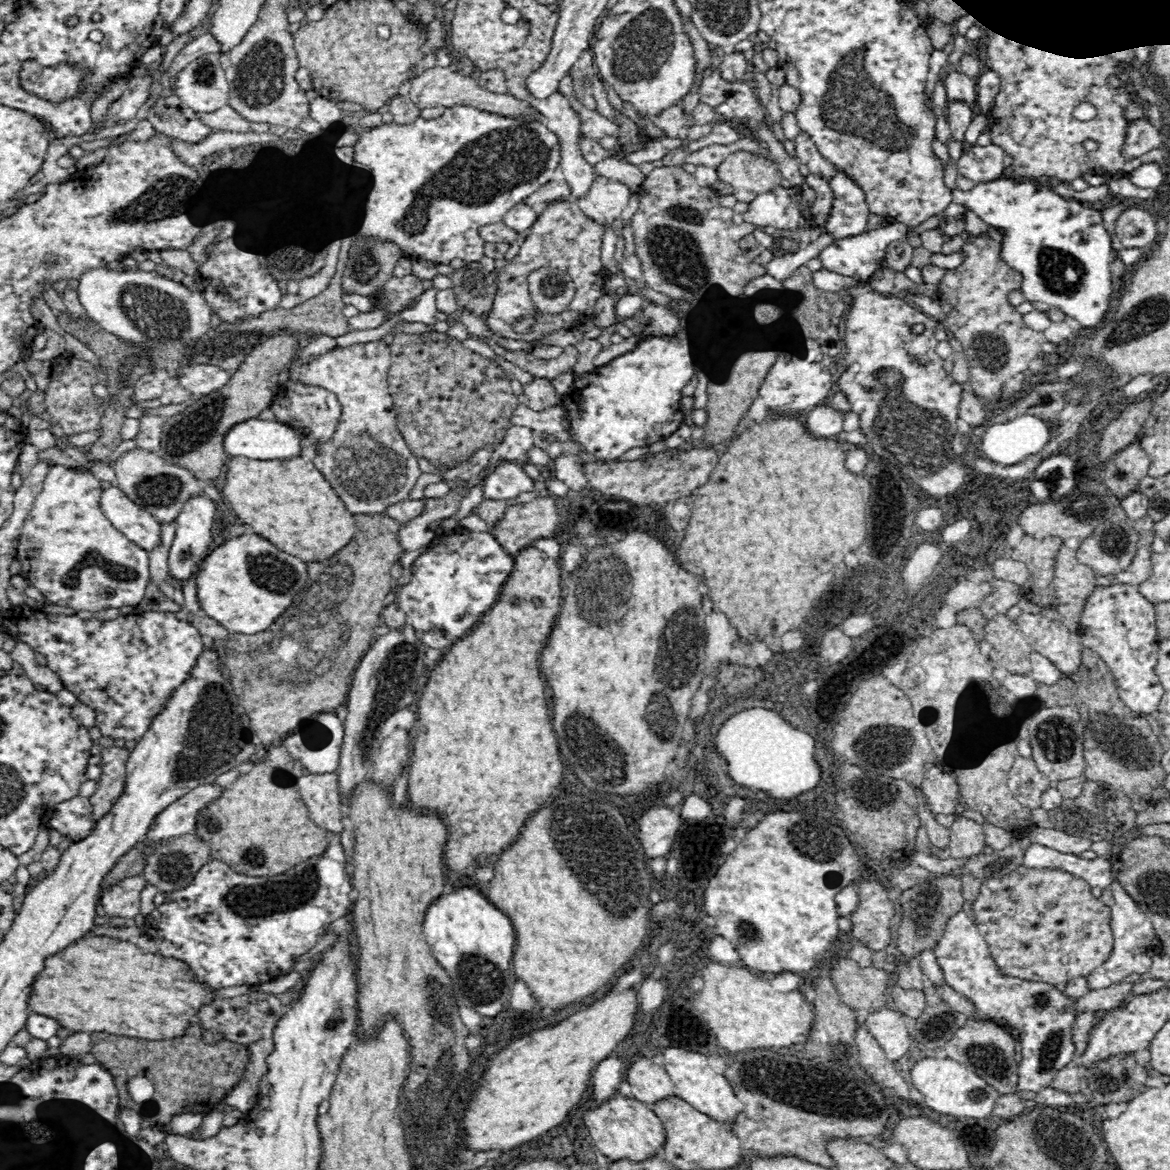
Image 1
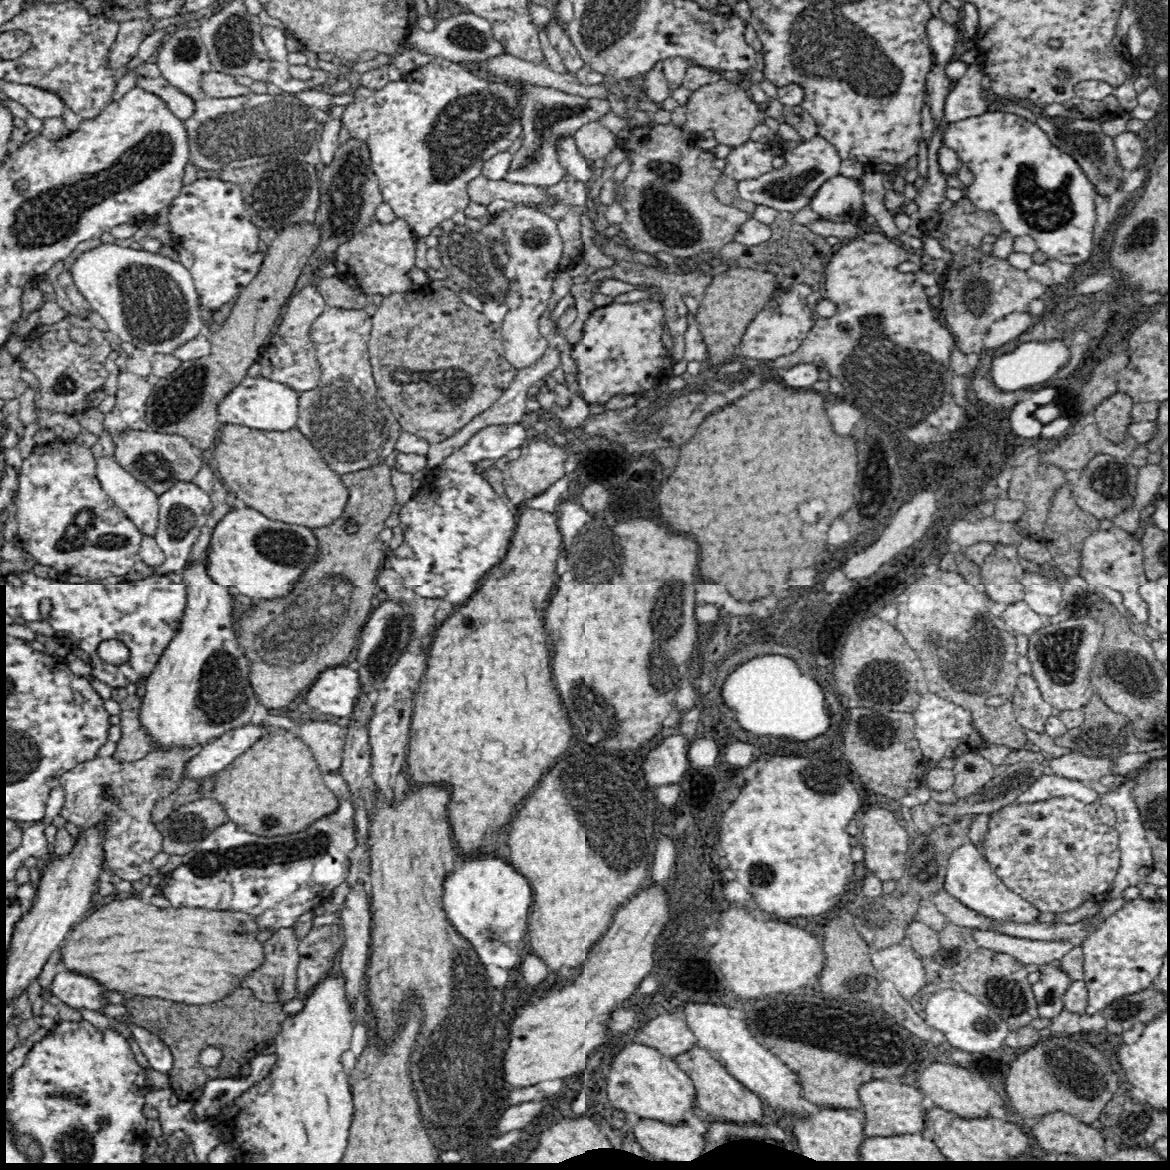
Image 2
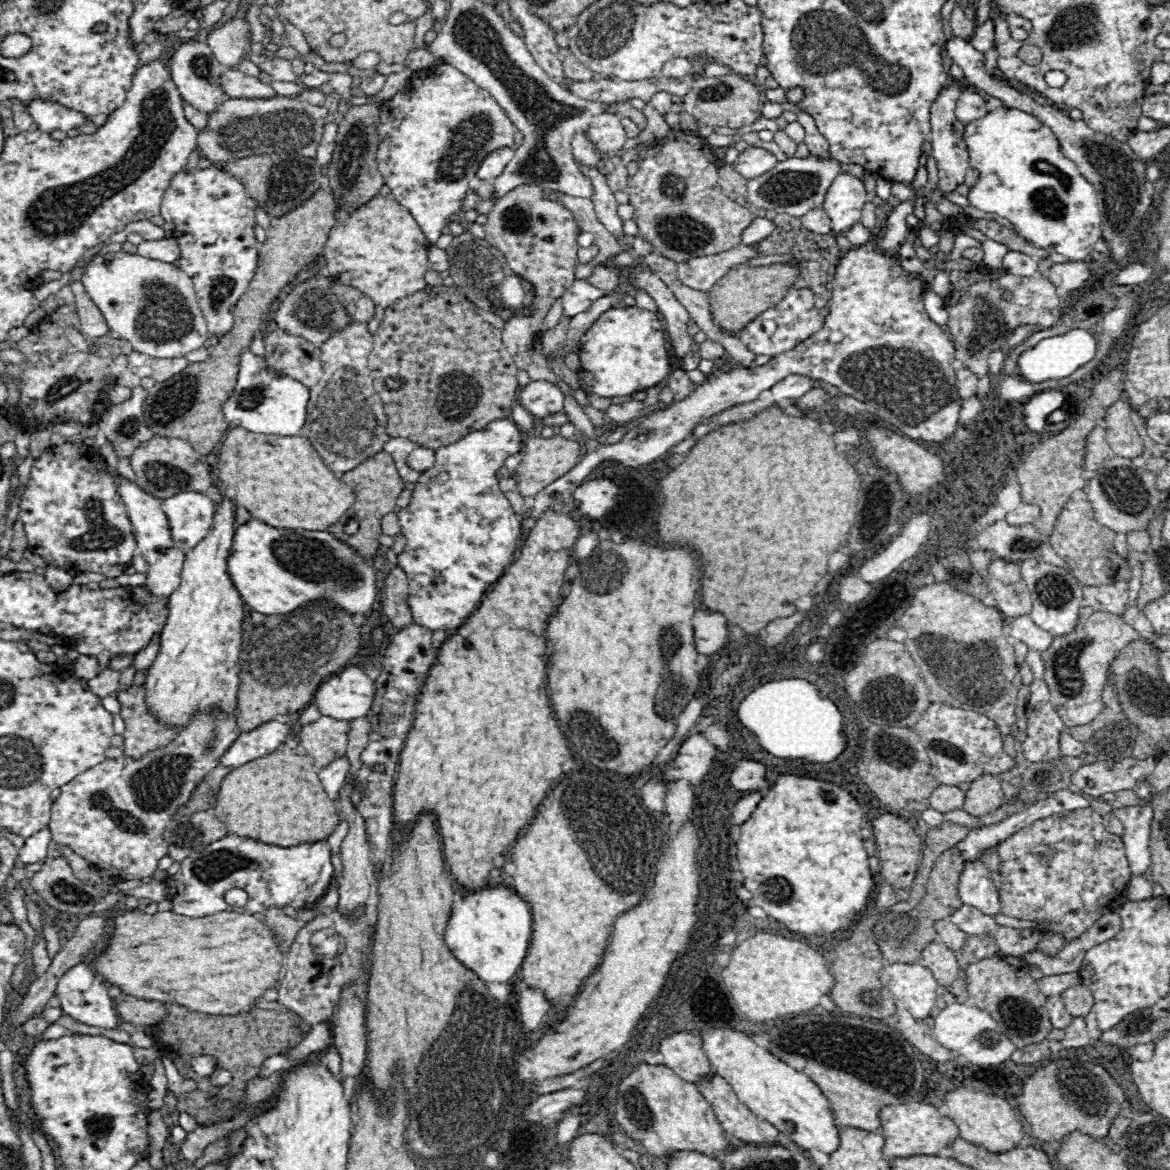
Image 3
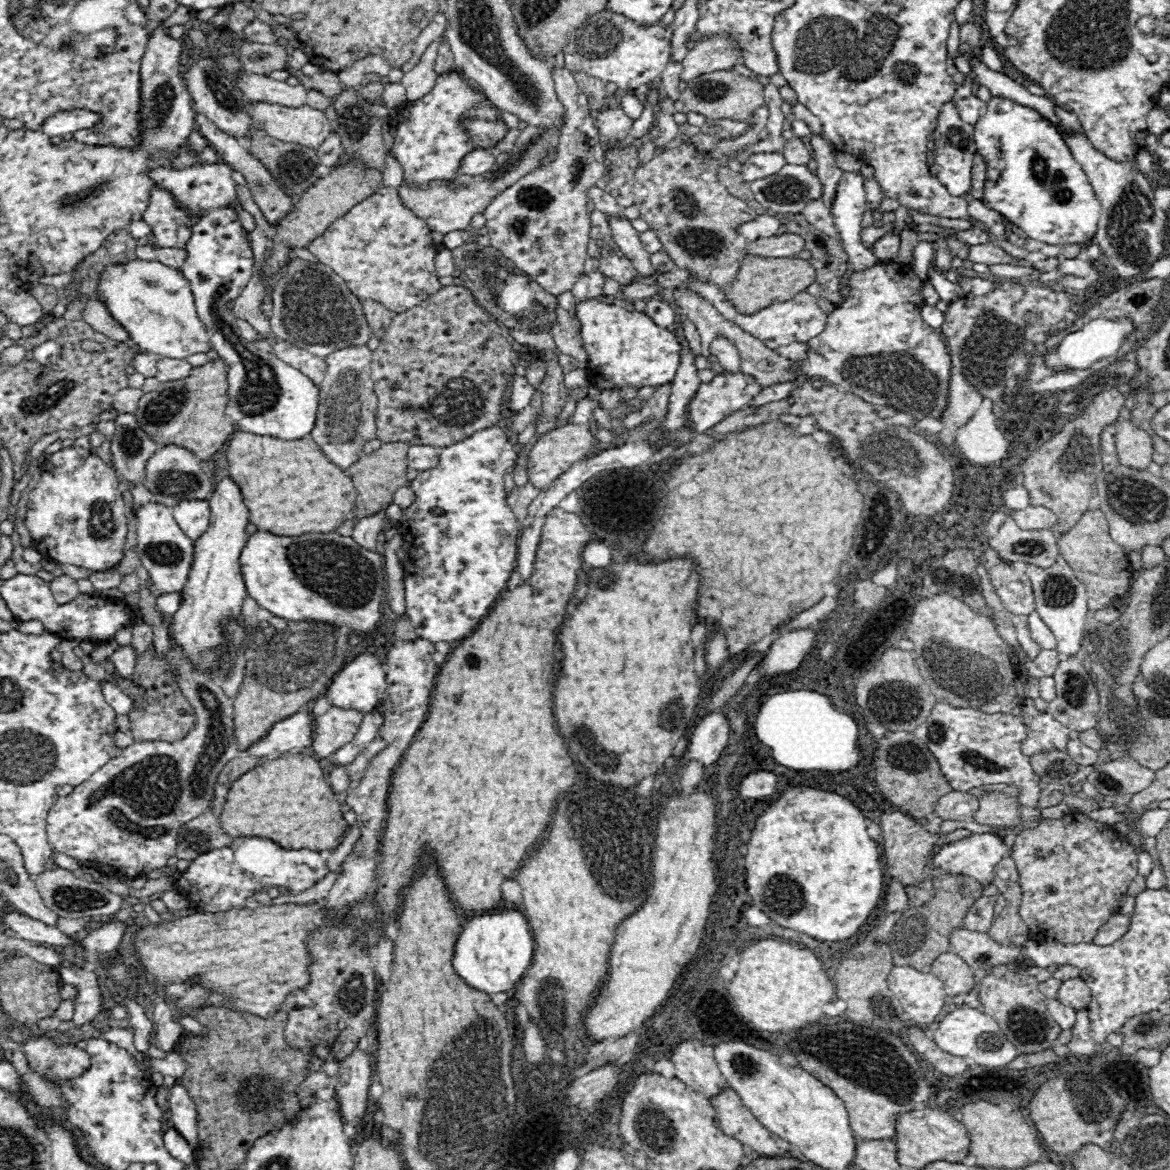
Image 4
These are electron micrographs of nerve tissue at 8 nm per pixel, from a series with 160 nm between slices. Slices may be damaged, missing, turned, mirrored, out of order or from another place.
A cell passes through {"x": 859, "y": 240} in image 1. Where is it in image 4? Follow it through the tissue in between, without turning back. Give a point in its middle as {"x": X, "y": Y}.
{"x": 850, "y": 205}

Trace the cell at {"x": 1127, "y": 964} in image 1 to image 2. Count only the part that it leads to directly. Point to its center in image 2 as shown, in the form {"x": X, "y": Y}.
{"x": 1137, "y": 857}

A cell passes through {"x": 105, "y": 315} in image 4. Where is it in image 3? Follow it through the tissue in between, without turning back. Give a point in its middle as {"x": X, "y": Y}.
{"x": 92, "y": 323}

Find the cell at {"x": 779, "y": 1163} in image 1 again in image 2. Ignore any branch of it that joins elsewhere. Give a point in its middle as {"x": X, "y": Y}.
{"x": 832, "y": 1141}

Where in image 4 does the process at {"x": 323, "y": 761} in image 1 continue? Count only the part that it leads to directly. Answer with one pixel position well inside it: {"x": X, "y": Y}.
{"x": 359, "y": 685}

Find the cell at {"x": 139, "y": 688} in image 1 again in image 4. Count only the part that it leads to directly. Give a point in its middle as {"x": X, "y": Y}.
{"x": 92, "y": 618}

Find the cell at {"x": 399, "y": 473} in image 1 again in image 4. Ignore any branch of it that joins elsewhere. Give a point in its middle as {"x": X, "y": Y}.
{"x": 348, "y": 401}

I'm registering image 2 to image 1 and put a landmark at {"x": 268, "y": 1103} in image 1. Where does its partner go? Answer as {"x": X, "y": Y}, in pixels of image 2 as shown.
{"x": 285, "y": 1059}

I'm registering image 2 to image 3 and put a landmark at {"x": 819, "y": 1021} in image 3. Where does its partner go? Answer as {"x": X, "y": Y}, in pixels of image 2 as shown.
{"x": 816, "y": 1011}

